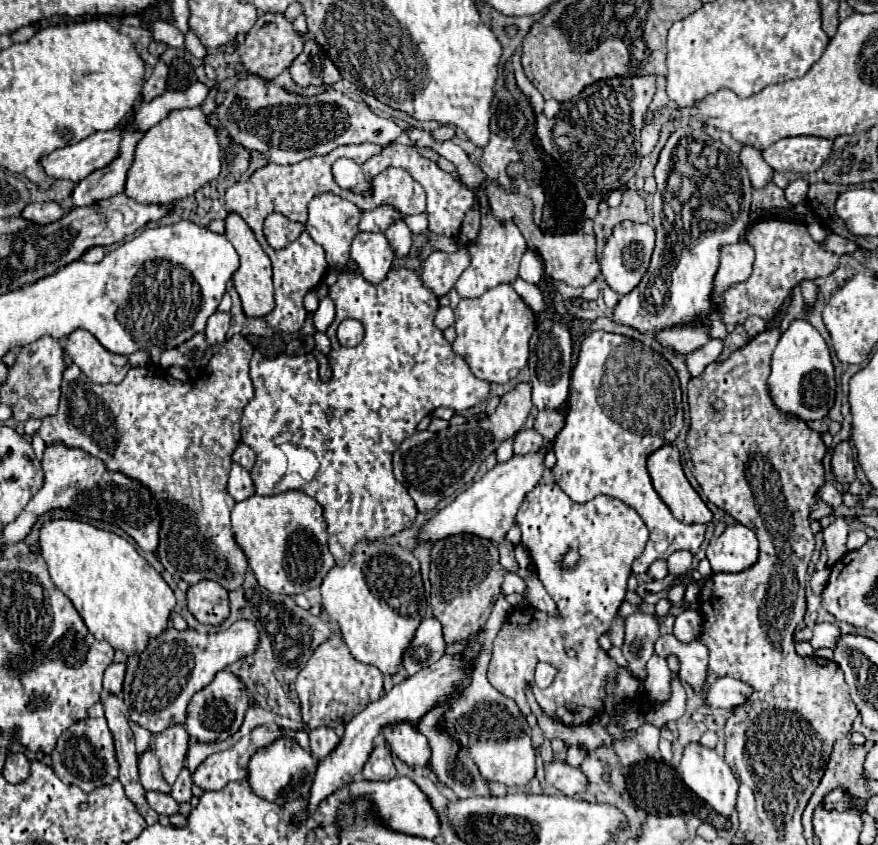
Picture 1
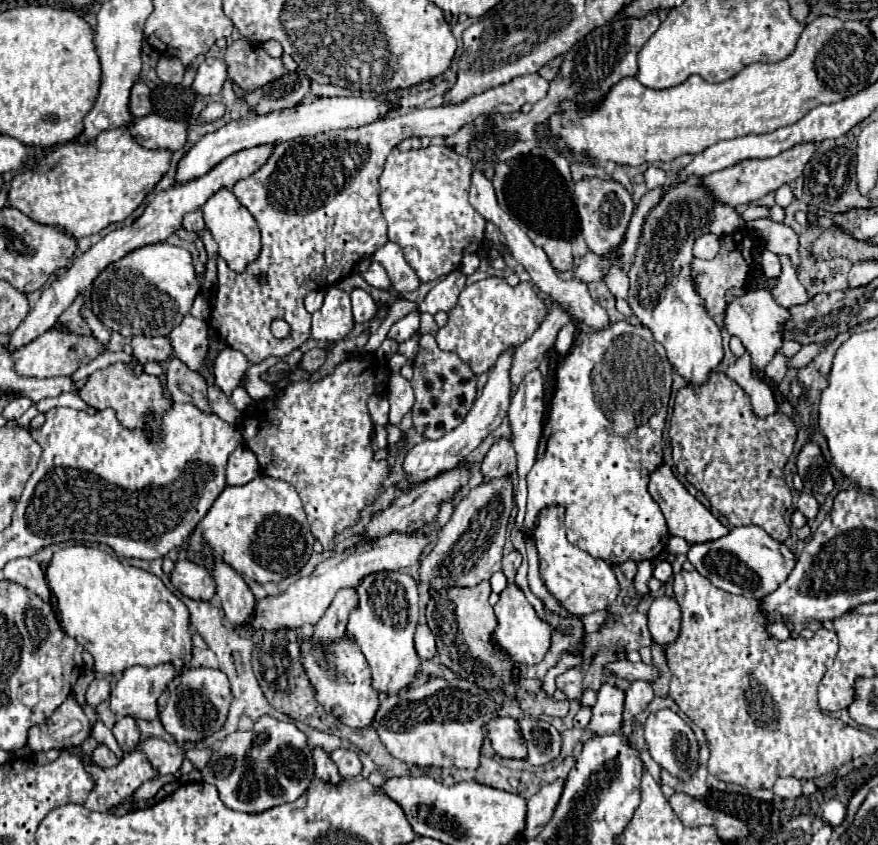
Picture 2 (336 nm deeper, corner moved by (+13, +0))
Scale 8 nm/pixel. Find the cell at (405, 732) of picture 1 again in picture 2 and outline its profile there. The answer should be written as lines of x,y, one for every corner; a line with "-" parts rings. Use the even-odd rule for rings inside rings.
347,634
325,646
313,644
311,638
301,638
301,640
303,640
303,644
301,644
303,668
315,690
315,698
319,700
319,704
327,712
337,716
349,728
357,730
357,728
369,726
379,708
379,698
371,686
369,664
365,660
363,652
359,650
359,646
355,644
355,640
351,640
351,636
347,636

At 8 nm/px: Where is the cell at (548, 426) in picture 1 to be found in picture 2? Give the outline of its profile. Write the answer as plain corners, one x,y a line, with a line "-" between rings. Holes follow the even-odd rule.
501,438
491,446
491,450
481,462
483,482
495,480
495,478
507,478
515,472
515,468
517,468
517,458
515,458
513,444
511,440

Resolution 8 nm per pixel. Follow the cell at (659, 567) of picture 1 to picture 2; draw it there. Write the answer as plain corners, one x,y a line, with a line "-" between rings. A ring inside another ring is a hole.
659,562
659,564
655,564
653,576
655,576
659,582
665,584
665,582
671,578
671,564
669,564
669,562

